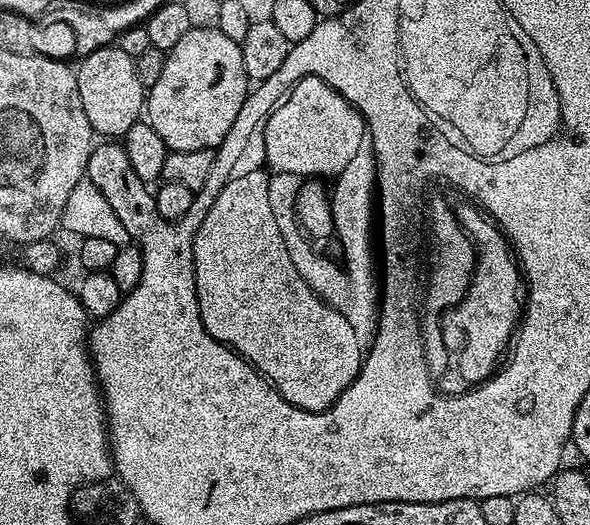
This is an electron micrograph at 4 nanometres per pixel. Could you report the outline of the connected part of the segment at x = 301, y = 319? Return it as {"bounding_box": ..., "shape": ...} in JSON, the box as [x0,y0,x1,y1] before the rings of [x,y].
{"bounding_box":[192,173,363,411],"shape":[[[237,173],[224,185],[222,192],[218,192],[218,200],[214,200],[210,212],[206,212],[206,220],[202,220],[202,228],[198,228],[192,251],[202,324],[214,340],[231,346],[259,370],[289,406],[304,411],[324,411],[332,407],[338,396],[357,378],[363,359],[357,354],[356,342],[347,323],[338,320],[328,303],[303,283],[300,270],[294,268],[285,247],[280,244],[256,246],[256,230],[264,229],[260,234],[264,242],[270,241],[272,233],[278,230],[273,219],[271,222],[259,214],[264,206],[265,182],[263,173]]]}

